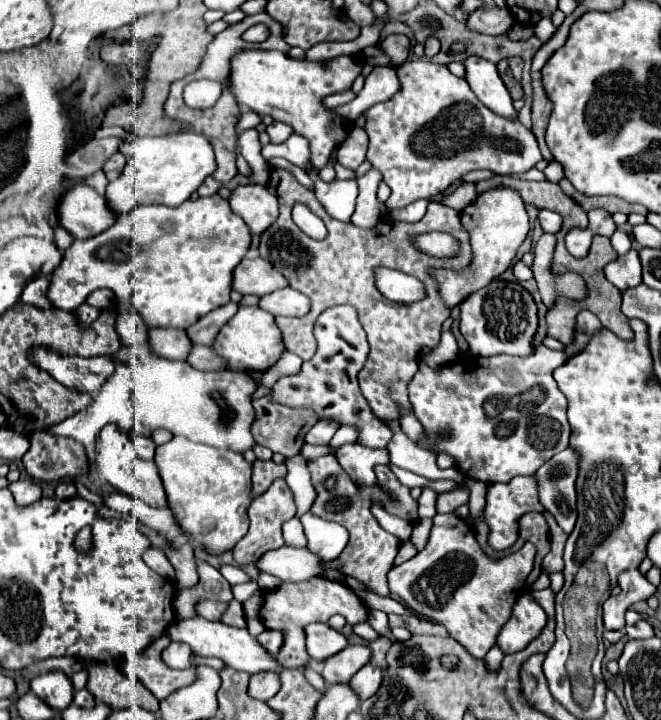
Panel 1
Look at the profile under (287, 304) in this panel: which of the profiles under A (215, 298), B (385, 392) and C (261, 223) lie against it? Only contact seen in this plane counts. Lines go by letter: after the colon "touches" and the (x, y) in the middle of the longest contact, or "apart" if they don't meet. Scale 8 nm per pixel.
A: apart
B: touches (302, 294)
C: apart

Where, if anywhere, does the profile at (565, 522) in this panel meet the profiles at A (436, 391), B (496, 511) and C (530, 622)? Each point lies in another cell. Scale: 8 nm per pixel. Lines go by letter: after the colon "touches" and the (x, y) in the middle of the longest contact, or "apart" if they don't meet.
A: touches (550, 458)
B: touches (537, 493)
C: apart

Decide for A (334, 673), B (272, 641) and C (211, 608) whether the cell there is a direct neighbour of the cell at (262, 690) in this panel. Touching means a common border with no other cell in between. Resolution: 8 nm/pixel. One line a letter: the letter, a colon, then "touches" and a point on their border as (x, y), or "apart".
A: apart
B: apart
C: apart

